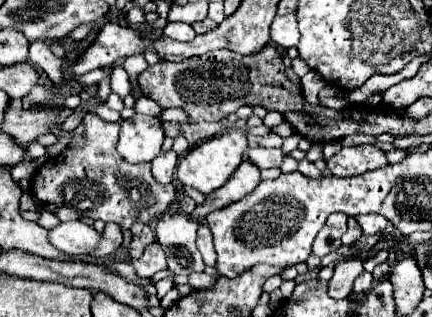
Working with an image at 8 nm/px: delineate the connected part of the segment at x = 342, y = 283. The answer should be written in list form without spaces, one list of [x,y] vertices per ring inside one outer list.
[[[349,256],[335,266],[335,274],[329,280],[329,296],[333,298],[347,298],[351,294],[355,278],[363,272],[363,258]]]

